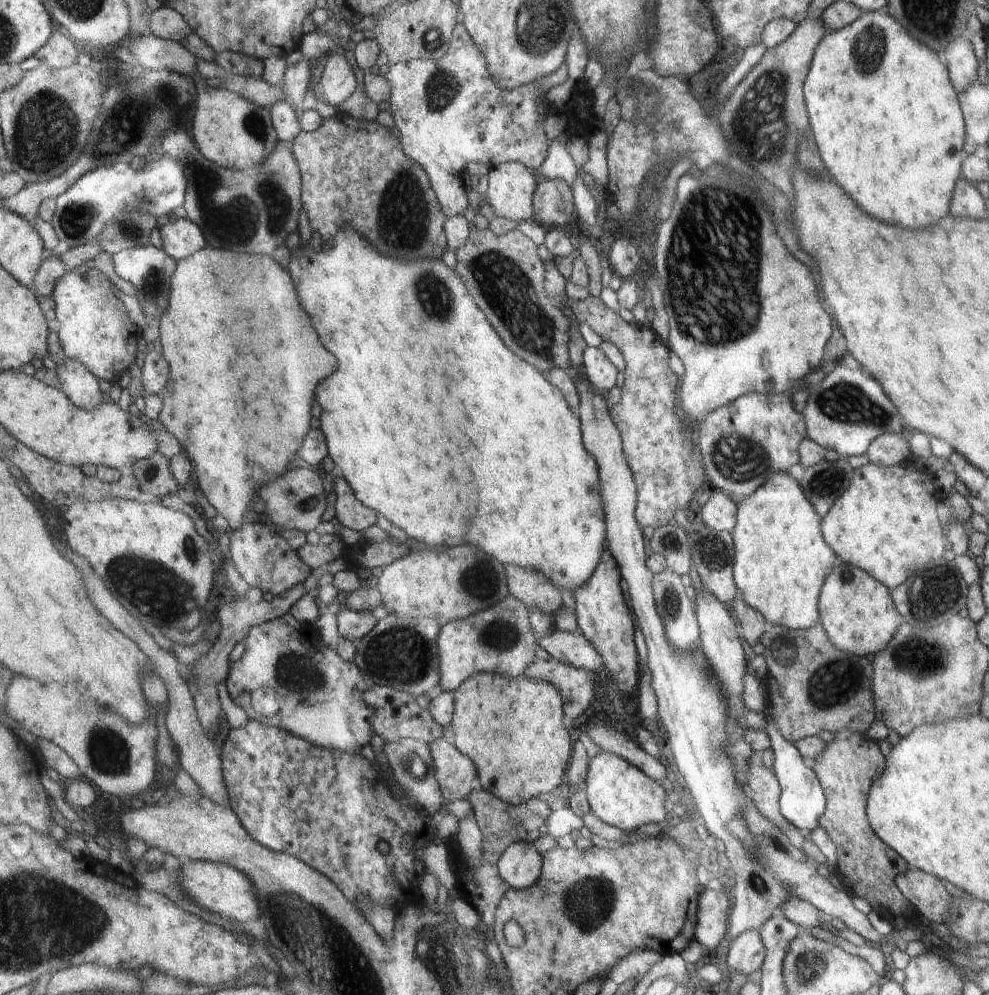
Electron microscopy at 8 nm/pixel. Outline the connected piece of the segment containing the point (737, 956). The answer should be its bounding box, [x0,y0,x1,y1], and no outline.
[726,930,765,975]

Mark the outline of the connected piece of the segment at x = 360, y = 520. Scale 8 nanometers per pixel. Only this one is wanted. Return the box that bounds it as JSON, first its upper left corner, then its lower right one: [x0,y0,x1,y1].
[333,473,376,530]

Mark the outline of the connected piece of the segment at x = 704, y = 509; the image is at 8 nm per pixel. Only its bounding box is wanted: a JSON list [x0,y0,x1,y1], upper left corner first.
[697,492,736,532]

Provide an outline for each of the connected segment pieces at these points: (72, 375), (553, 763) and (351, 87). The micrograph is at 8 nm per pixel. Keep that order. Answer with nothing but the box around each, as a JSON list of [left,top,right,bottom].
[[57,358,104,411],[450,674,570,805],[310,49,358,107]]

